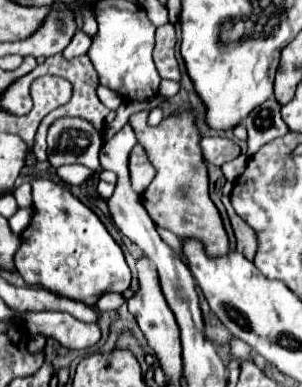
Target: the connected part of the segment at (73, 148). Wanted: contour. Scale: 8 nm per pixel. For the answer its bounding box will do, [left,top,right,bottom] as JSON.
[47,118,103,174]

